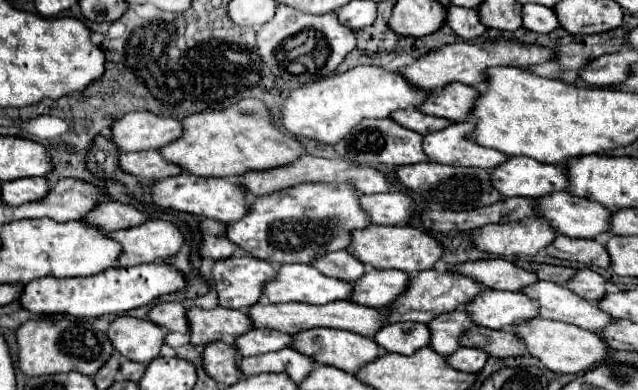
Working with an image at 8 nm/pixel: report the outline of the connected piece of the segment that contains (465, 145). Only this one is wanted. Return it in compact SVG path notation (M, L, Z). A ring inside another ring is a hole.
M453 123L443 131L427 133L423 137L423 151L429 161L459 165L459 167L479 167L491 169L497 163L507 161L507 157L499 151L491 151L487 147L479 147L477 143L467 139L467 133L473 129L471 123Z

